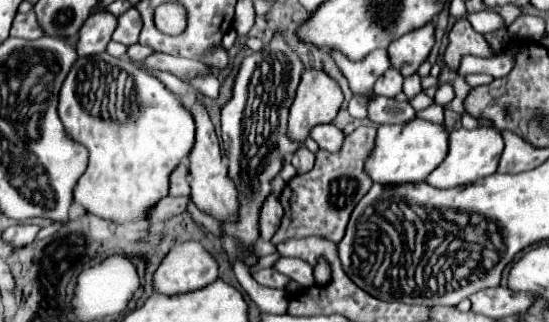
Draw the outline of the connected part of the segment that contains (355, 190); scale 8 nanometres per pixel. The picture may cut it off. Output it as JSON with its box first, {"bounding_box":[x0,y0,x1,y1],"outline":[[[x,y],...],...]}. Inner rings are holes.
{"bounding_box":[271,125,375,245],"outline":[[[361,125],[353,133],[345,137],[345,145],[339,153],[329,153],[319,149],[315,167],[305,173],[297,175],[287,183],[287,189],[281,193],[281,205],[283,205],[283,219],[275,235],[271,237],[273,245],[279,245],[287,239],[303,239],[303,237],[321,237],[329,239],[333,243],[339,243],[345,235],[345,227],[351,215],[351,209],[367,195],[371,189],[369,177],[363,173],[363,163],[369,151],[373,149],[375,141],[375,125]],[[285,195],[287,195],[287,207],[285,207]]]}

